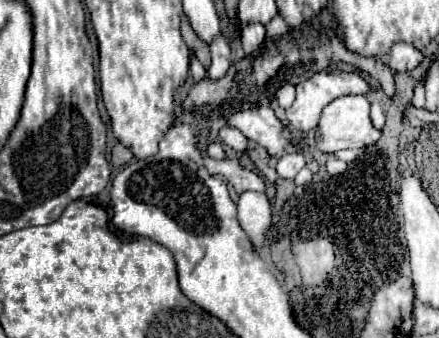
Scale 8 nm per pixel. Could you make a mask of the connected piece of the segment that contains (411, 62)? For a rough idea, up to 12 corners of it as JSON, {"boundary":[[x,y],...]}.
{"boundary":[[397,42],[389,50],[393,72],[409,72],[421,60],[413,44]]}

